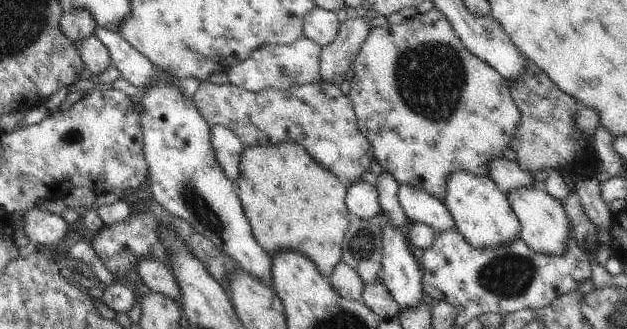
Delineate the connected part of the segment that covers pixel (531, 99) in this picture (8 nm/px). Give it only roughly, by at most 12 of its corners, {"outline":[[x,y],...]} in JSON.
{"outline":[[529,58],[508,79],[522,117],[509,145],[527,173],[597,177],[586,105]]}

